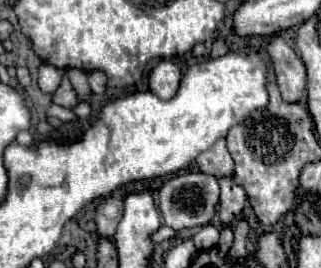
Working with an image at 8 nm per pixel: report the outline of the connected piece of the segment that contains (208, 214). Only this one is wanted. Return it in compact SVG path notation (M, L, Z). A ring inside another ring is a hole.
M187 172L169 178L159 190L159 208L163 214L163 224L173 230L205 226L215 216L215 208L219 204L219 182L215 176L207 176L203 172Z

